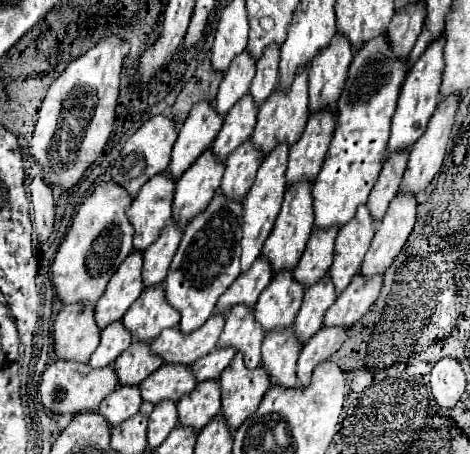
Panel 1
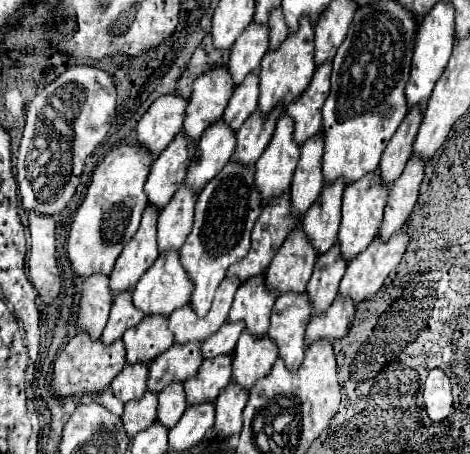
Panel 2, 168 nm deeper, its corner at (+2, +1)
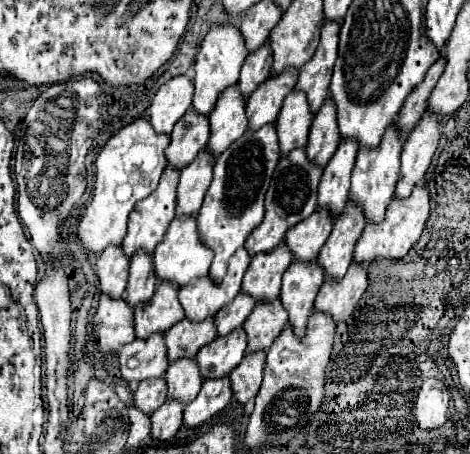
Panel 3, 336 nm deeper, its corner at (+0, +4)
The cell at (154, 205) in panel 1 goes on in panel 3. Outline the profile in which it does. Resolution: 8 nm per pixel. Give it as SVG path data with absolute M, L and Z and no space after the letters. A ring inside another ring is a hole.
M188 110L186 116L182 116L182 120L178 120L178 124L174 126L172 134L170 134L170 146L166 150L166 158L168 162L182 170L184 166L188 166L196 154L206 148L206 140L210 136L210 122L208 116L202 116L200 112Z

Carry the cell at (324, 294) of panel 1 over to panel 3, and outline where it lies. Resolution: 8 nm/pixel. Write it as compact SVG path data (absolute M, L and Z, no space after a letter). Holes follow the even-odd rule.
M348 200L346 212L342 212L342 220L334 222L332 234L318 254L318 262L326 270L326 276L342 278L346 274L348 266L352 264L354 246L364 230L364 224L366 220L362 220L362 212L358 212L358 208L354 208L354 204Z

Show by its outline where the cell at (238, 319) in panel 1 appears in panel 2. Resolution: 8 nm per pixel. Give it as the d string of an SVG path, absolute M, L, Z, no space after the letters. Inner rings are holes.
M264 277L248 279L248 283L240 285L236 291L228 323L242 321L246 325L246 331L260 339L268 333L274 301L274 293L264 287Z

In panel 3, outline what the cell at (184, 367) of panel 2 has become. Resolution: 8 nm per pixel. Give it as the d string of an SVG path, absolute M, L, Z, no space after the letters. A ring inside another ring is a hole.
M180 320L166 332L166 346L168 346L168 360L180 360L180 358L194 358L198 350L214 340L214 320L202 320L202 324L190 324L190 320Z

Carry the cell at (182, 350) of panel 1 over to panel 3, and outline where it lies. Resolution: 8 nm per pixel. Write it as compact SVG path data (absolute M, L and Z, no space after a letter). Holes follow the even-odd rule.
M242 248L234 252L228 264L228 272L222 284L210 284L210 278L204 276L202 280L190 280L186 288L180 288L180 302L186 310L186 318L200 322L208 316L214 316L224 304L232 302L234 296L240 292L242 276L250 264L250 254Z

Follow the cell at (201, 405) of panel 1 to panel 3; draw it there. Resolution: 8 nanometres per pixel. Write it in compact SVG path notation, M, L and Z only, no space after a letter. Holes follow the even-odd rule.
M236 328L230 336L216 336L206 348L200 348L196 360L204 378L222 378L230 374L246 354L246 332Z

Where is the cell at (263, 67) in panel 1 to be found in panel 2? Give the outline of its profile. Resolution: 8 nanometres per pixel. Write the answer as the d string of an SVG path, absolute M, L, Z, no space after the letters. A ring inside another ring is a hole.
M280 7L270 13L270 23L268 23L268 27L270 27L270 49L276 49L276 47L280 47L280 45L284 43L284 39L288 37L288 27L286 27L286 23L284 23L282 9L280 9Z

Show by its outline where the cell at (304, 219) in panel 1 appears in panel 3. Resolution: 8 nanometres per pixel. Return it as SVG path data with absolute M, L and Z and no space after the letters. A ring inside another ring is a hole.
M328 96L318 114L314 114L310 126L310 138L306 146L308 158L318 166L326 166L338 144L338 116L334 116L334 102Z

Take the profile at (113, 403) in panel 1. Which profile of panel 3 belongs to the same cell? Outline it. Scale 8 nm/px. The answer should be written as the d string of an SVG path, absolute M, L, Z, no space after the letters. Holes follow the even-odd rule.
M150 336L150 340L134 340L124 344L118 352L122 378L128 382L160 378L168 368L164 336Z

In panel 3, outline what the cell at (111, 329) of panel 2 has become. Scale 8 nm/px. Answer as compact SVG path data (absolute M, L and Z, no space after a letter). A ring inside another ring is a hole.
M138 252L138 256L132 256L130 262L126 302L130 306L136 306L138 302L148 302L156 290L156 282L158 280L154 280L152 256L146 256L146 252Z

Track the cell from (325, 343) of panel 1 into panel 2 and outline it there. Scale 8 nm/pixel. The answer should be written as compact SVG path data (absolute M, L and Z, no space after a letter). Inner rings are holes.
M336 297L326 313L314 315L310 319L310 325L306 329L306 347L320 339L328 339L328 341L342 339L348 333L348 327L354 319L354 311L356 307L350 299Z

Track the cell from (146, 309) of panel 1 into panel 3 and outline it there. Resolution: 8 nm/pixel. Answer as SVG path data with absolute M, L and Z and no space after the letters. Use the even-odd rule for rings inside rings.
M190 216L190 220L174 218L170 222L170 228L166 230L166 236L154 248L152 260L154 260L158 280L172 280L178 286L184 286L192 278L208 274L212 256L214 256L214 252L210 252L210 248L206 248L206 244L202 244L202 240L198 240L198 224L194 224L194 216Z

